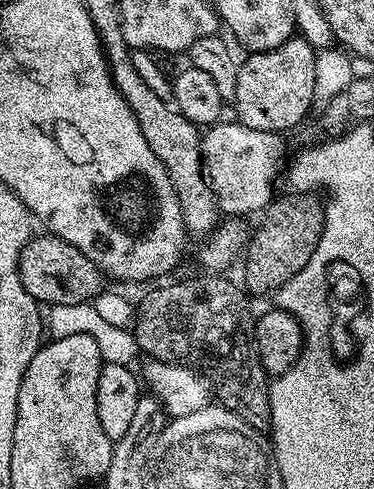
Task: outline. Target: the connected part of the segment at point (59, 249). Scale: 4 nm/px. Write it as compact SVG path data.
M52 234L44 235L34 235L21 255L19 274L27 294L31 294L31 298L35 298L42 306L75 306L93 301L103 289L103 274L95 266L95 262L91 262L91 258L83 254L83 250L75 250L75 246L71 246L63 238Z

